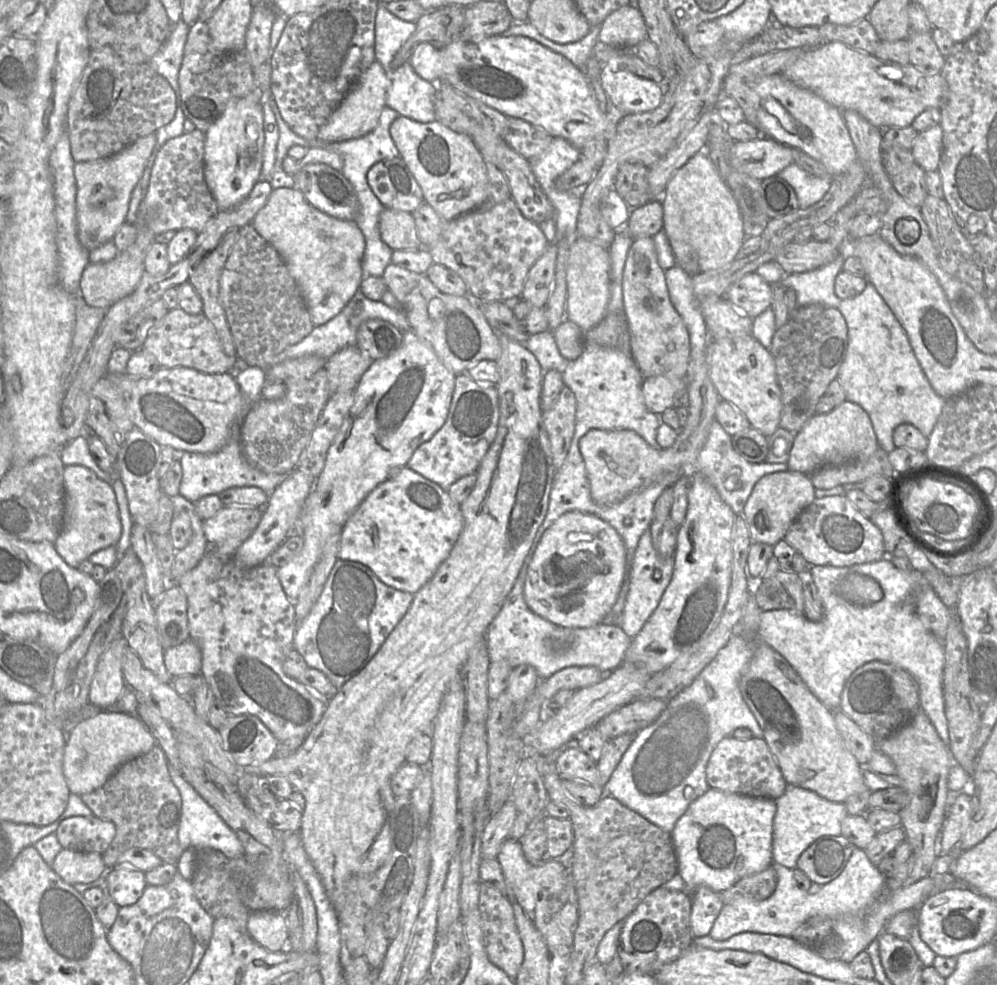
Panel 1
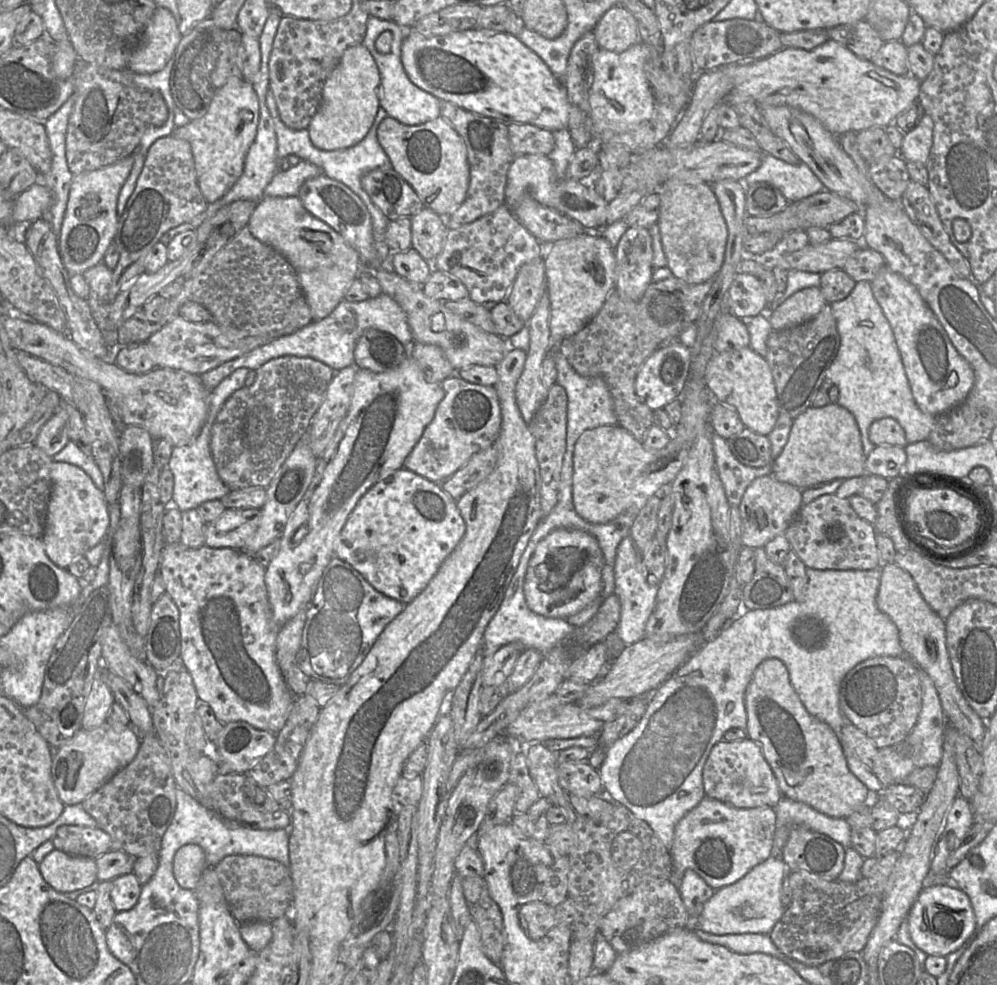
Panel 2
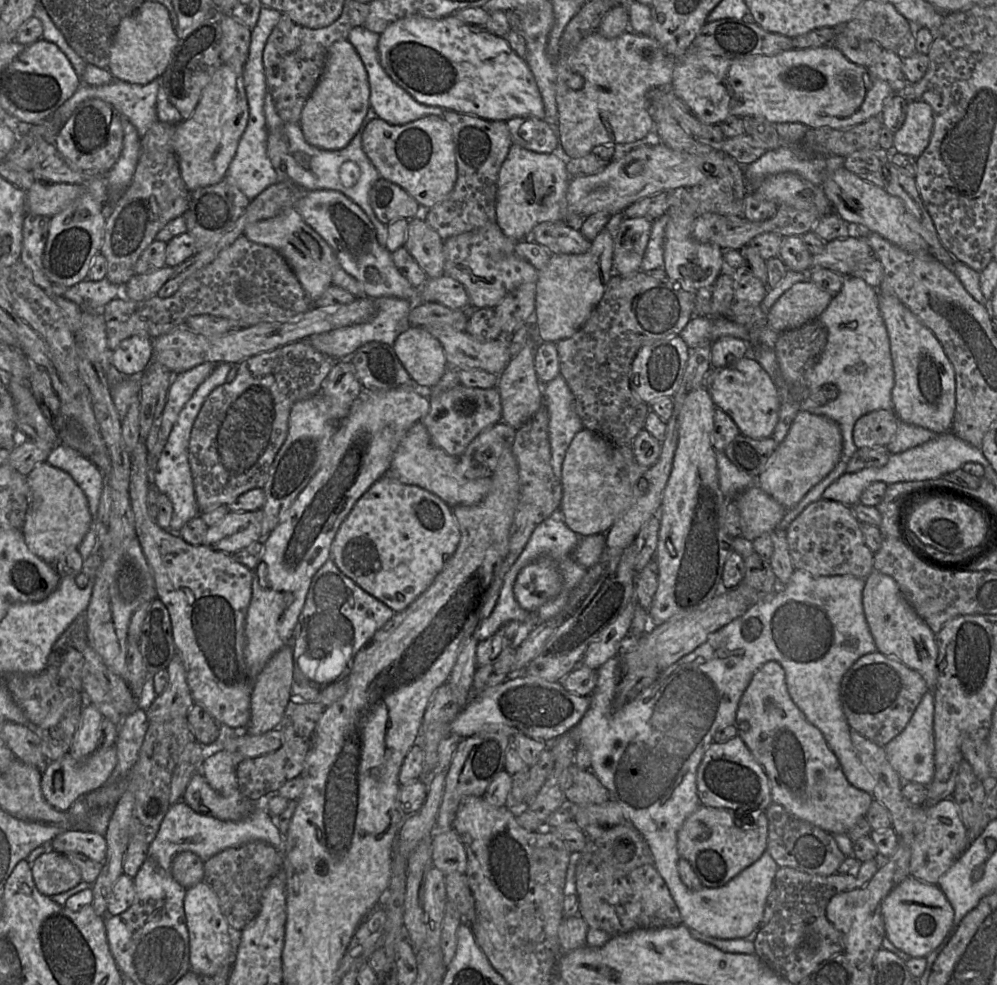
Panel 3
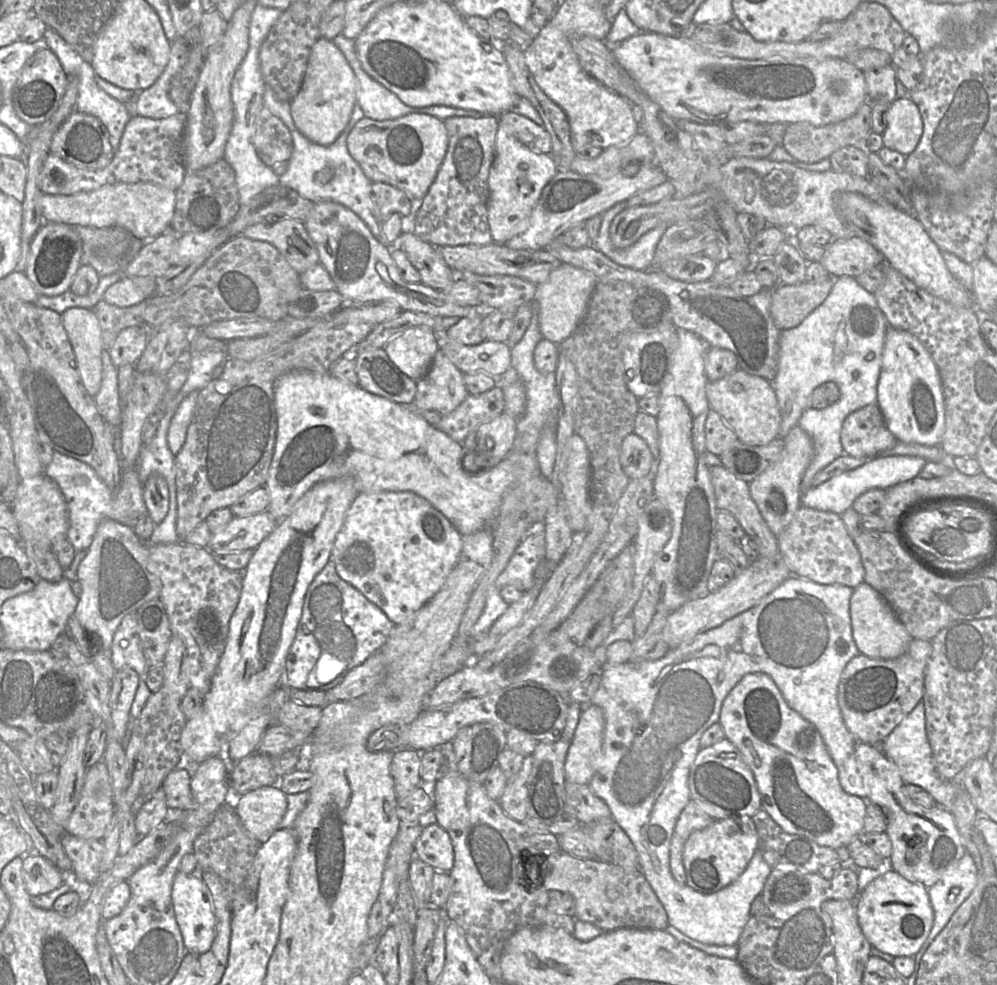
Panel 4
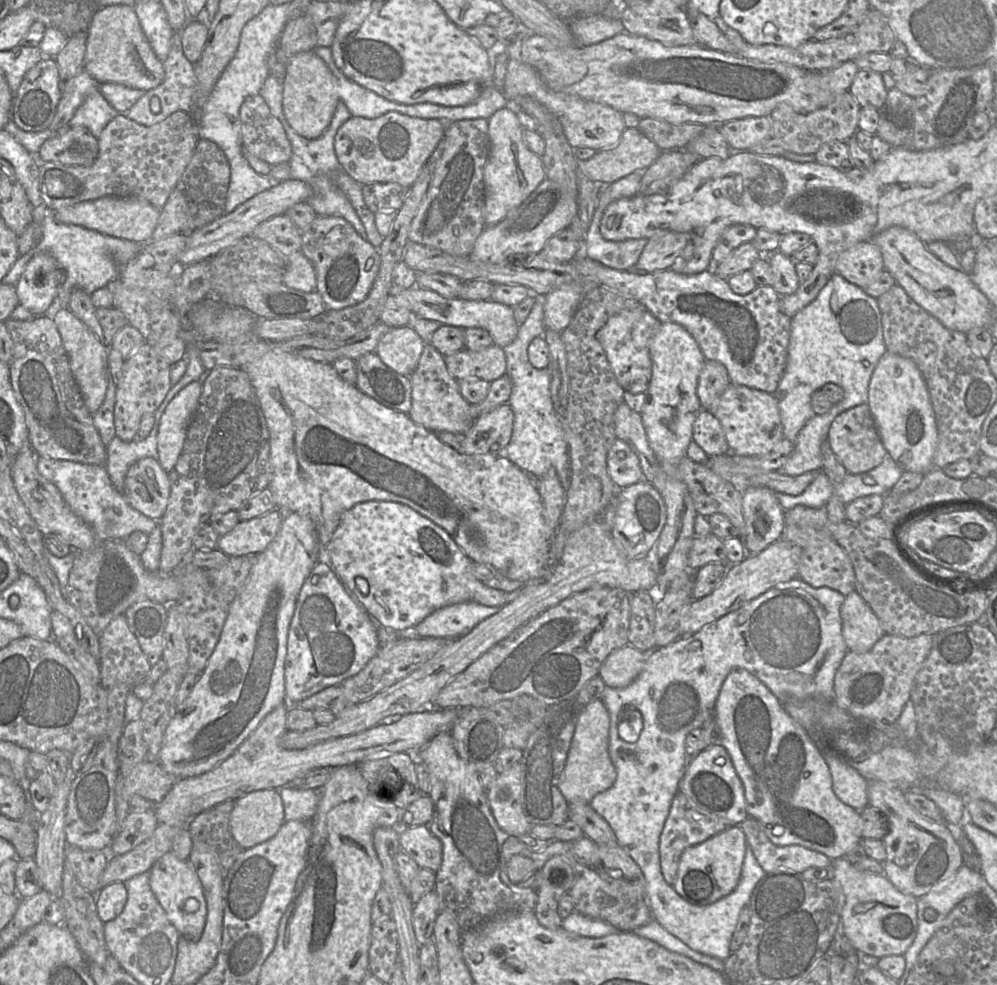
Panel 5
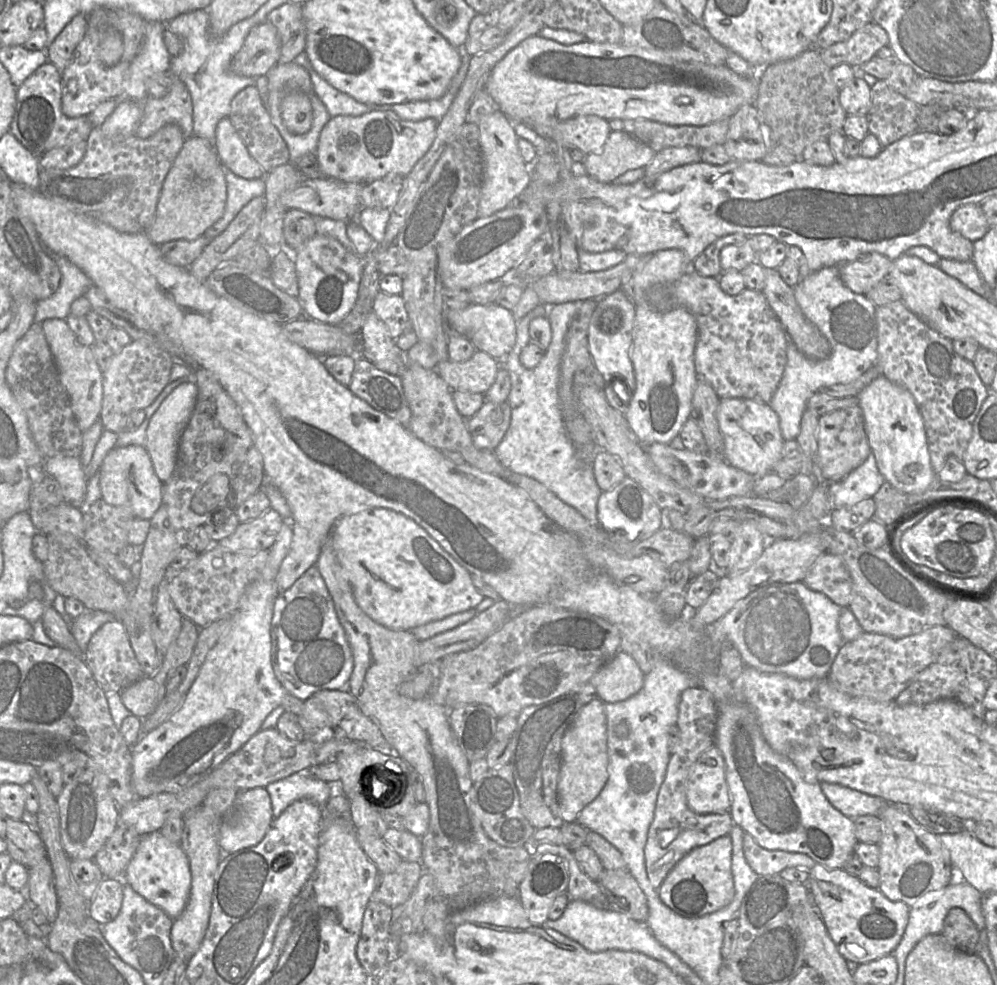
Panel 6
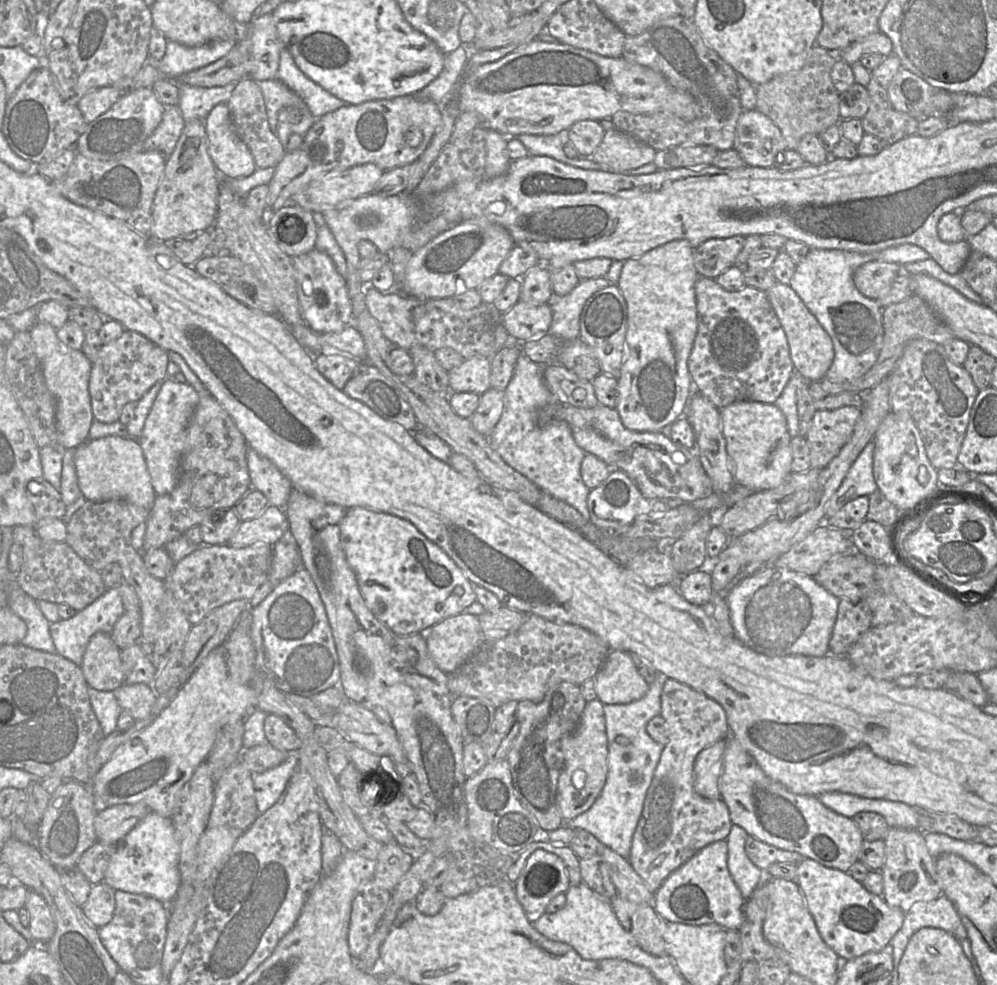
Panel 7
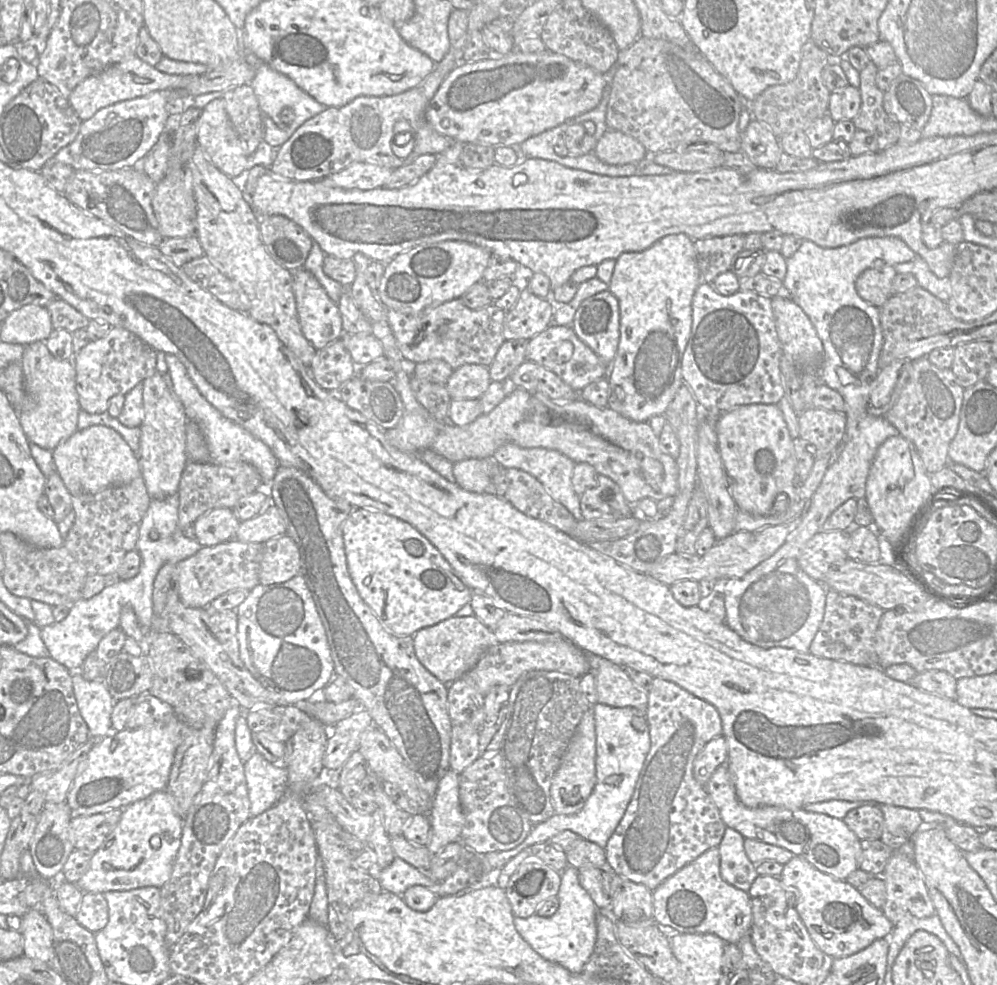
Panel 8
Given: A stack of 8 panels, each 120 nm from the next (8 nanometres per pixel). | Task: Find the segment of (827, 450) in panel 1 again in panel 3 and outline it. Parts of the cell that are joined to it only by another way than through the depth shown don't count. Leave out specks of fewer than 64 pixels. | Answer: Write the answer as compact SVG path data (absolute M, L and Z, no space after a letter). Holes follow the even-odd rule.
M800 410L768 464L756 477L756 484L789 510L833 470L841 453L842 435L838 424L826 416Z

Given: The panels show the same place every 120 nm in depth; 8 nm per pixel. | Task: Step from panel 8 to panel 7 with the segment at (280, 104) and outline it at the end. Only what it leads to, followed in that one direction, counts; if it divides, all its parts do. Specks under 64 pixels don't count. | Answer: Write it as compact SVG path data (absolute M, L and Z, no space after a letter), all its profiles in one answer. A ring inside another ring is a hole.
M286 49L280 54L276 79L295 92L316 119L343 106L348 106L346 102L332 95L307 77L297 67L293 57Z

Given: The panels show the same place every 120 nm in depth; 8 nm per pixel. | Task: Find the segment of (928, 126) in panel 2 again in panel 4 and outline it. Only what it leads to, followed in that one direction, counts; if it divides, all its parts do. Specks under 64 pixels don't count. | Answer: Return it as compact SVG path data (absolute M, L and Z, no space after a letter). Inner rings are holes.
M909 97L896 98L890 103L886 121L883 145L904 156L911 154L923 133L923 121L917 105Z

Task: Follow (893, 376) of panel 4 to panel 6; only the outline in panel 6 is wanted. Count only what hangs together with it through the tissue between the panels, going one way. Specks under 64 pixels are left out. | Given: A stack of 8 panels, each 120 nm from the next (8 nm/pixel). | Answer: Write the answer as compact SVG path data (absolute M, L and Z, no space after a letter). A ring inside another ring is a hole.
M884 375L859 394L865 430L877 467L885 481L903 493L922 493L937 478L932 468L923 419L913 395Z

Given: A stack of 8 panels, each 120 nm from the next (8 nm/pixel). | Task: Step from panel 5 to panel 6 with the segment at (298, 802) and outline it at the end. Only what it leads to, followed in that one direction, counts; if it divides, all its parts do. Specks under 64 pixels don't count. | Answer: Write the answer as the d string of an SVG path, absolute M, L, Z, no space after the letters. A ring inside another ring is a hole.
M308 768L272 782L265 789L271 798L273 817L277 818L289 805L300 799L308 799L324 806L337 790L337 785L319 780Z

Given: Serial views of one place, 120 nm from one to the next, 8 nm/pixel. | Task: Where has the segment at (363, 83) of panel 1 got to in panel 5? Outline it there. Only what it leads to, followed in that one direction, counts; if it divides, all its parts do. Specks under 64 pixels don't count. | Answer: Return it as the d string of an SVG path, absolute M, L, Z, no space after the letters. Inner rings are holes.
M314 50L299 53L289 60L283 80L283 112L297 134L307 139L321 137L329 127L339 102L336 79Z

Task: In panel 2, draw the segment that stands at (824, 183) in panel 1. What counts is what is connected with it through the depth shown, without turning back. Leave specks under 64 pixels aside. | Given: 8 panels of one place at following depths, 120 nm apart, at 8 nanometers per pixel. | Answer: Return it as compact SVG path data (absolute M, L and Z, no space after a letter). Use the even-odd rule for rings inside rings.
M768 153L763 154L760 166L748 174L743 182L746 187L757 182L768 182L776 186L789 203L825 189L805 163L789 164Z

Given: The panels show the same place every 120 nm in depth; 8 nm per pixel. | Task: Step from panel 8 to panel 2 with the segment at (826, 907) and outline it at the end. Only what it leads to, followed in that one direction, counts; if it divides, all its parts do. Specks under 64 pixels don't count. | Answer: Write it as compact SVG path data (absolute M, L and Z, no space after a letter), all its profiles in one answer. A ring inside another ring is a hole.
M948 884L922 888L906 921L911 940L928 956L947 957L961 948L978 930L969 897L959 888Z

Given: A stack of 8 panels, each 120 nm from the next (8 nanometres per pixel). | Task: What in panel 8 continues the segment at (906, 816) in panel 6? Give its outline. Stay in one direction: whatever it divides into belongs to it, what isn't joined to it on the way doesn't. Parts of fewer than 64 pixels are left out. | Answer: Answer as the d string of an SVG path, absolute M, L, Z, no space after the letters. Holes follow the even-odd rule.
M893 849L880 876L885 883L885 902L881 910L893 925L906 917L925 918L935 913L923 875L914 860L905 852Z

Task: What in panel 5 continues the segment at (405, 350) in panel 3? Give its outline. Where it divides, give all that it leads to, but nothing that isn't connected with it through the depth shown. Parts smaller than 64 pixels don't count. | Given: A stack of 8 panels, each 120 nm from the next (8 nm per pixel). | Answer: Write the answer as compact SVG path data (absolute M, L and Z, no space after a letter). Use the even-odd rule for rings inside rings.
M410 325L394 327L380 339L375 353L389 368L410 377L418 365L425 344Z

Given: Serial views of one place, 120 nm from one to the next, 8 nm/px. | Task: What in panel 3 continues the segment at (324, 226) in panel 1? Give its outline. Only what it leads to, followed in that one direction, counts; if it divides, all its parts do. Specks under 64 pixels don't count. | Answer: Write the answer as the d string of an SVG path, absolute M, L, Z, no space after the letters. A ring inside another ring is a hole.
M288 208L275 217L251 223L244 235L254 243L272 247L284 257L308 295L311 307L332 285L332 272L338 266L338 260L329 244L303 220L296 208Z

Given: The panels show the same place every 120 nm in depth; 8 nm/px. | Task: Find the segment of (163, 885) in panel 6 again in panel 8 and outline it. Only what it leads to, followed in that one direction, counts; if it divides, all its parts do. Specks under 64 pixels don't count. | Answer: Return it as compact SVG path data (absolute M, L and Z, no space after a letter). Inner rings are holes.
M166 789L128 805L114 830L92 854L87 872L75 884L84 893L129 891L147 886L161 888L171 876L181 844L182 820Z

